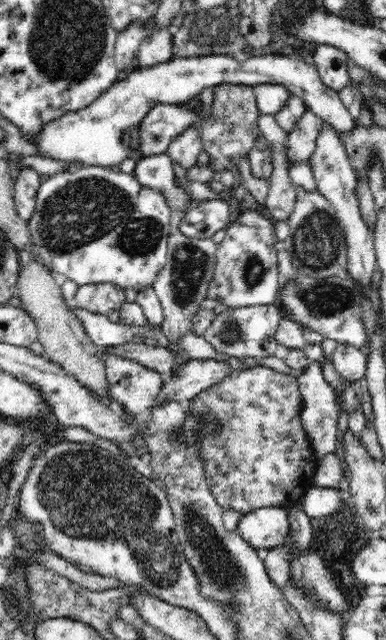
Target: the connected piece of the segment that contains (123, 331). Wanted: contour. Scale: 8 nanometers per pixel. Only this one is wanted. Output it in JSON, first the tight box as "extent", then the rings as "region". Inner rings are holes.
{"extent":[71,308,152,348],"region":[[[78,308],[71,309],[80,320],[82,327],[91,337],[95,338],[95,343],[98,348],[104,346],[112,346],[118,344],[125,344],[131,342],[134,336],[138,337],[152,337],[151,330],[147,330],[142,326],[124,325],[119,322],[110,322],[107,316],[100,314],[93,314],[86,310],[79,310]]]}

